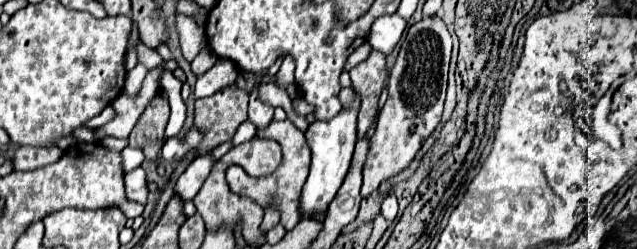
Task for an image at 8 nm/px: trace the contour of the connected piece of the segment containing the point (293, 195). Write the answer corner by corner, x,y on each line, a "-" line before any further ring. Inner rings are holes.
285,119
285,121
273,121
265,129
265,133
257,133
257,135
279,141
279,145
283,149
283,163
279,165
279,169
273,175
269,175
269,177
249,177
240,166
233,165
226,171
226,180
233,193
245,195
245,197
253,199
263,209
275,205
277,211
281,213
281,225
289,231
301,219
299,217
299,189
303,187
303,181
307,179
307,173
309,173
311,151
307,153
307,143
303,141
303,133
289,119

